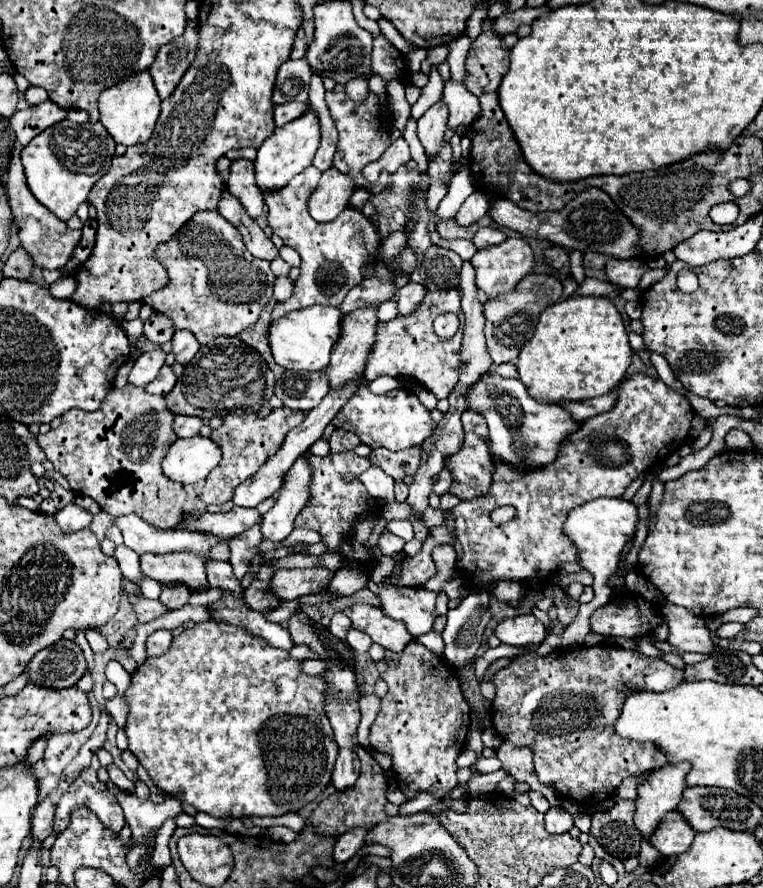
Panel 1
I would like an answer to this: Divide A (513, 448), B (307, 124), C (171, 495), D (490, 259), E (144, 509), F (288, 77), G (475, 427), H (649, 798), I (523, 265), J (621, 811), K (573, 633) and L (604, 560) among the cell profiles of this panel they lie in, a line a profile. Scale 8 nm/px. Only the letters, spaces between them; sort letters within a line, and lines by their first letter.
A
B
C E
D I
F
G
H
J
K L

